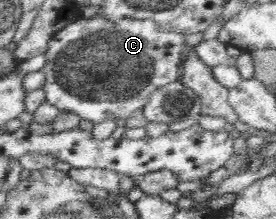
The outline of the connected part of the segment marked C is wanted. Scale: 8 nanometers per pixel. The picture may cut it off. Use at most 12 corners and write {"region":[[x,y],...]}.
{"region":[[80,18],[46,51],[45,99],[126,119],[178,81],[185,36]]}

